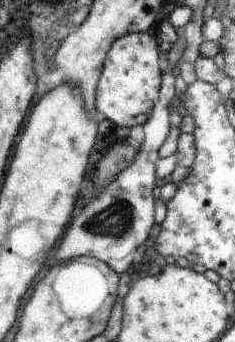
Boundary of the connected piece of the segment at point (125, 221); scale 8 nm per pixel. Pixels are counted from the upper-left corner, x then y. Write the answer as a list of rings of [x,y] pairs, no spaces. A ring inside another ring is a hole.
[[[167,62],[160,100],[153,108],[153,115],[149,117],[149,121],[144,123],[141,153],[133,159],[129,167],[125,167],[101,193],[96,195],[89,205],[85,205],[77,217],[73,217],[73,225],[69,225],[69,229],[65,231],[65,237],[61,238],[61,245],[55,253],[55,257],[60,262],[72,260],[77,256],[91,256],[112,266],[117,273],[121,273],[124,279],[129,280],[125,271],[129,269],[131,263],[134,263],[133,257],[135,251],[138,250],[137,247],[147,241],[149,231],[153,227],[155,161],[157,161],[159,147],[165,143],[169,135],[170,101],[175,93],[174,69],[168,68],[169,66]]]

